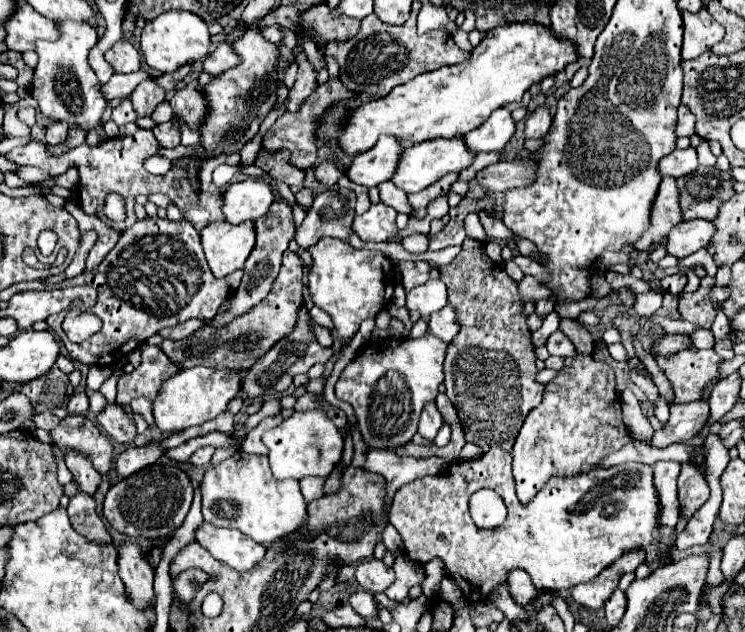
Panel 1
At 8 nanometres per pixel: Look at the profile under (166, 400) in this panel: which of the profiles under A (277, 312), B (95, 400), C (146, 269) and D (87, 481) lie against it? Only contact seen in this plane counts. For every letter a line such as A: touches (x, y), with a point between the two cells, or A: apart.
A: touches (214, 368)
B: apart
C: apart
D: apart

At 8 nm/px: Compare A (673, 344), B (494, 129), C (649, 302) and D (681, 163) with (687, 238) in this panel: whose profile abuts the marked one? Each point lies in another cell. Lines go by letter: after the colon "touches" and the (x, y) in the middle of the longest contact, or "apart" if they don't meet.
A: apart
B: apart
C: apart
D: apart

